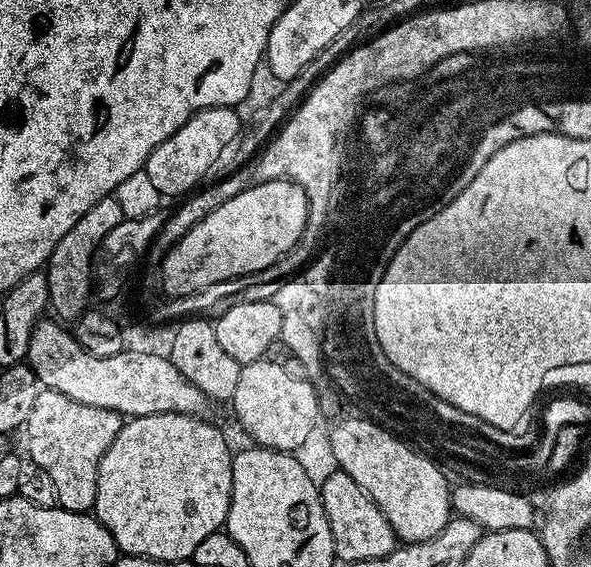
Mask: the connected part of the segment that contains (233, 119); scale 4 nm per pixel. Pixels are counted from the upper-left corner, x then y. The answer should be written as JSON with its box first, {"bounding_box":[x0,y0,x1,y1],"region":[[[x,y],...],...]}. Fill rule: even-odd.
{"bounding_box":[142,107,242,196],"region":[[[207,107],[201,111],[193,111],[192,116],[182,125],[182,129],[166,137],[162,145],[153,149],[142,169],[148,174],[160,196],[187,196],[212,177],[207,175],[212,175],[215,171],[222,170],[228,162],[233,162],[237,144],[242,136],[242,123],[240,127],[238,112],[236,107]]]}

